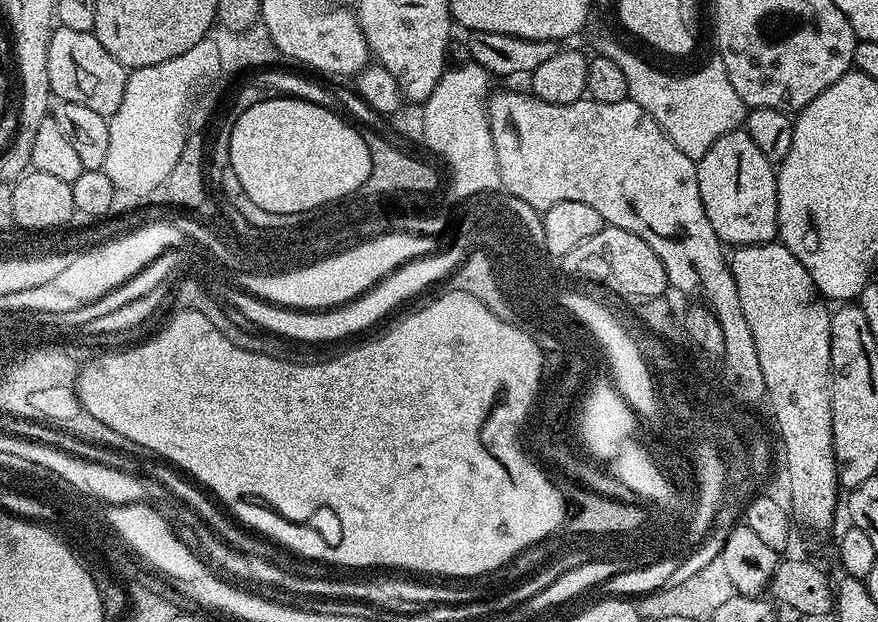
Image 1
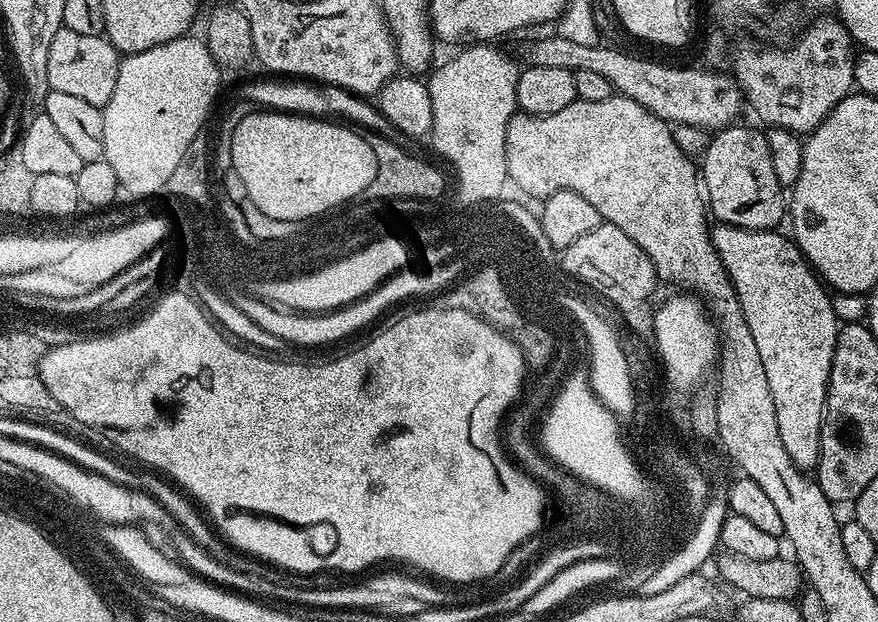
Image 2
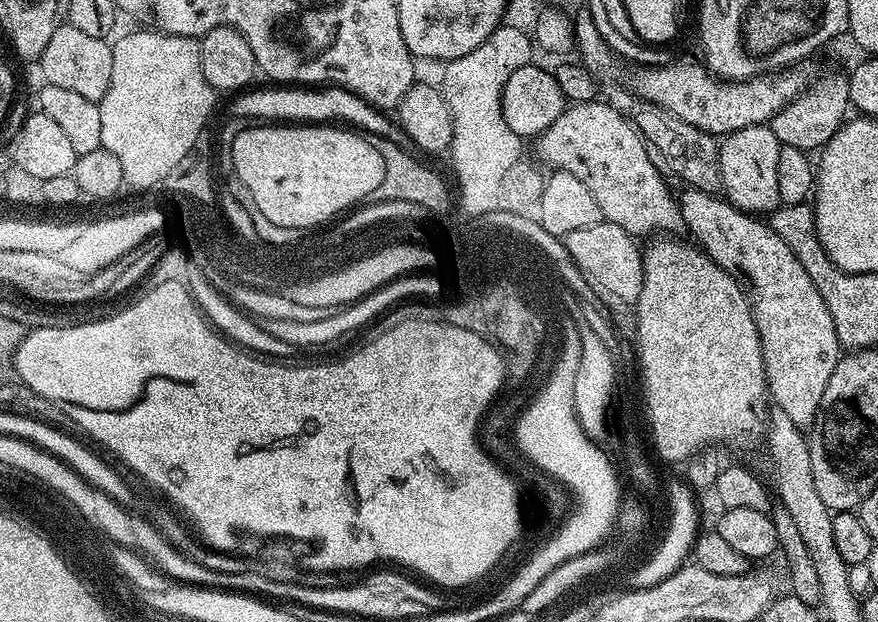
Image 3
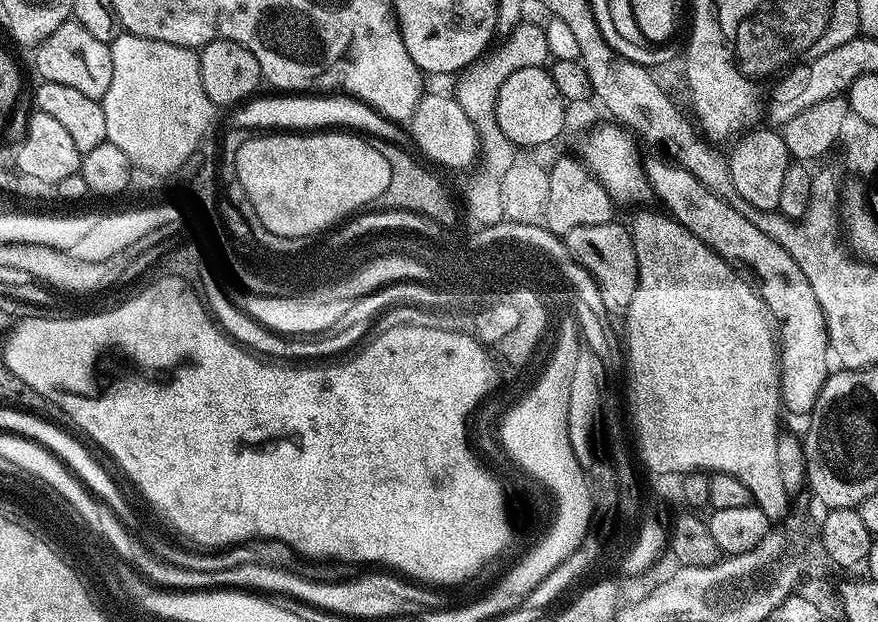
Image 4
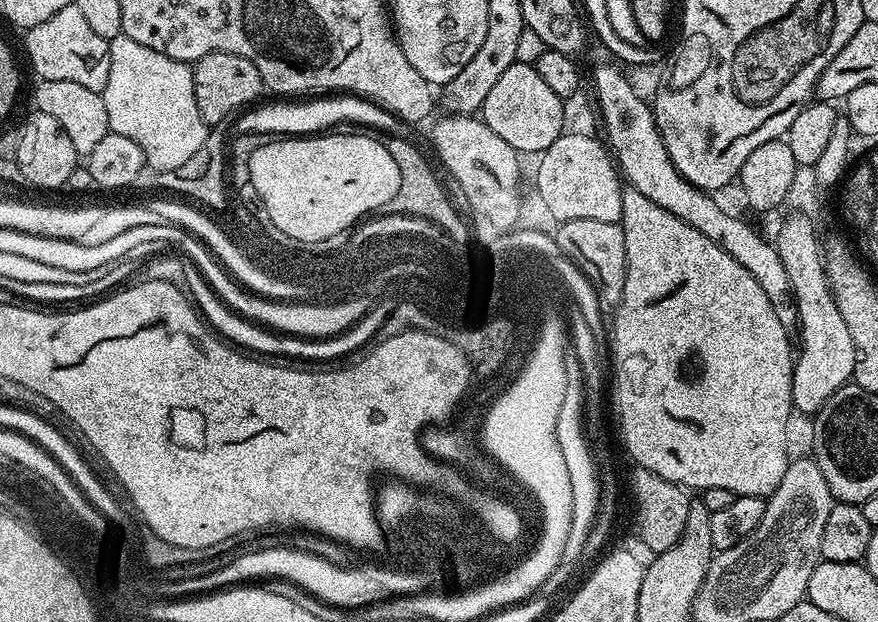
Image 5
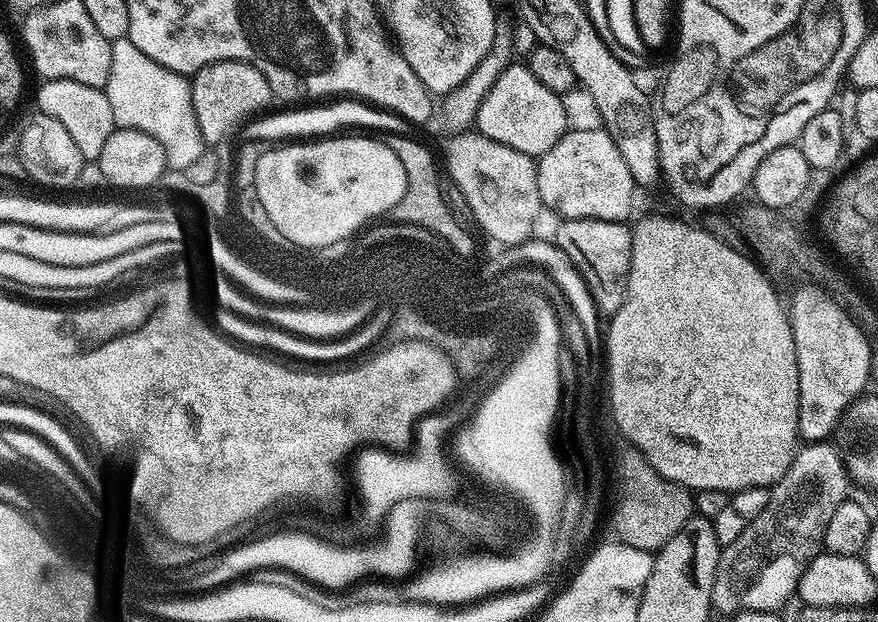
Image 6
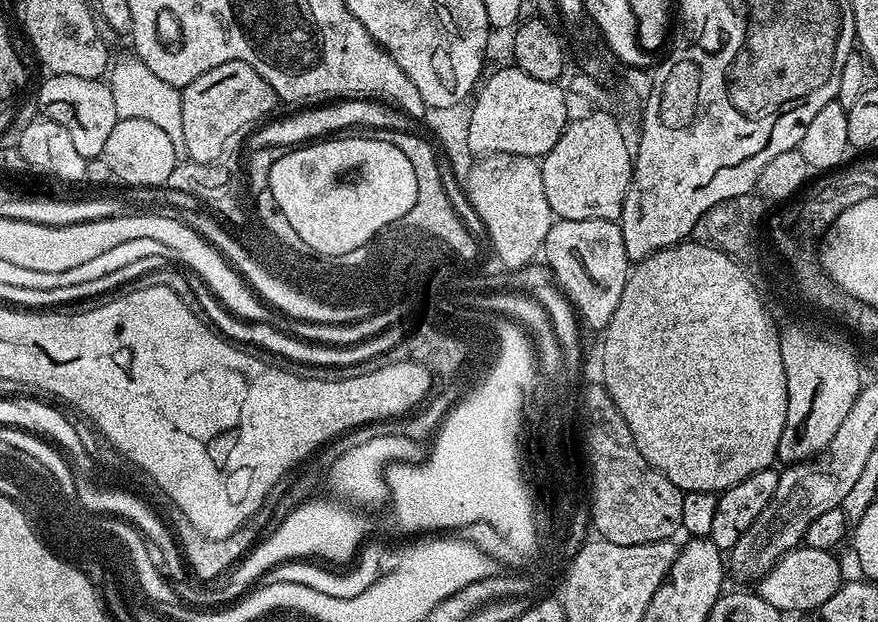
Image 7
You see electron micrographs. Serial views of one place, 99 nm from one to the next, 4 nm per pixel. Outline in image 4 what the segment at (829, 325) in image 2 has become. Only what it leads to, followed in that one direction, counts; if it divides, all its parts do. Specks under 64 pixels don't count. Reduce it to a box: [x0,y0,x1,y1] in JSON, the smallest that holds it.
[642,155,830,413]

